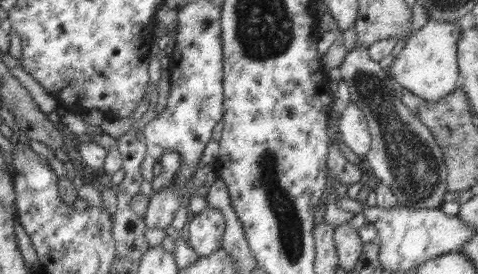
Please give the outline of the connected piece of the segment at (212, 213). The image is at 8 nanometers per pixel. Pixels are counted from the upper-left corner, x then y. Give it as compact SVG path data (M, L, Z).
M207 206L199 214L194 214L187 225L188 244L198 257L209 257L222 245L225 218L218 209Z

